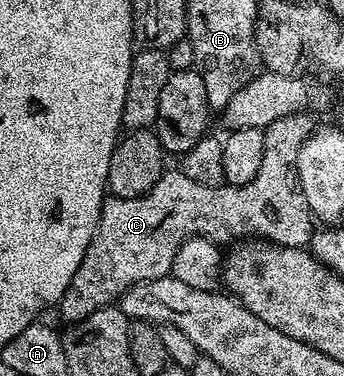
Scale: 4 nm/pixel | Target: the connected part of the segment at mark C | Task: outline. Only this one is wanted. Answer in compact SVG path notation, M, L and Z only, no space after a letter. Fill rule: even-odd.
M297 113L294 115L287 115L278 121L274 121L271 125L263 128L264 140L266 141L266 149L262 149L262 169L258 169L254 181L246 181L246 185L238 185L237 187L229 187L227 185L222 187L211 187L210 185L198 185L198 181L193 181L192 178L186 177L183 170L172 169L165 170L164 175L154 185L154 189L150 189L145 195L138 197L118 197L114 194L109 194L104 200L102 209L100 210L100 220L96 226L94 237L90 241L90 245L86 249L86 253L82 257L82 265L78 265L78 273L74 273L74 277L70 281L70 285L66 289L66 293L61 297L58 304L58 312L64 319L68 319L69 324L80 322L80 320L90 317L90 313L94 313L100 307L113 306L119 300L120 296L126 294L134 285L145 283L146 281L154 281L155 279L162 279L172 274L172 266L174 265L174 257L178 253L178 249L188 239L194 235L200 235L203 239L210 239L217 245L232 245L237 241L247 241L253 237L262 239L270 243L277 243L279 247L303 247L307 248L312 242L314 234L314 216L312 210L308 208L306 197L300 188L300 182L296 176L296 162L298 161L298 153L302 149L302 145L307 141L308 136L312 134L314 124L308 113Z

